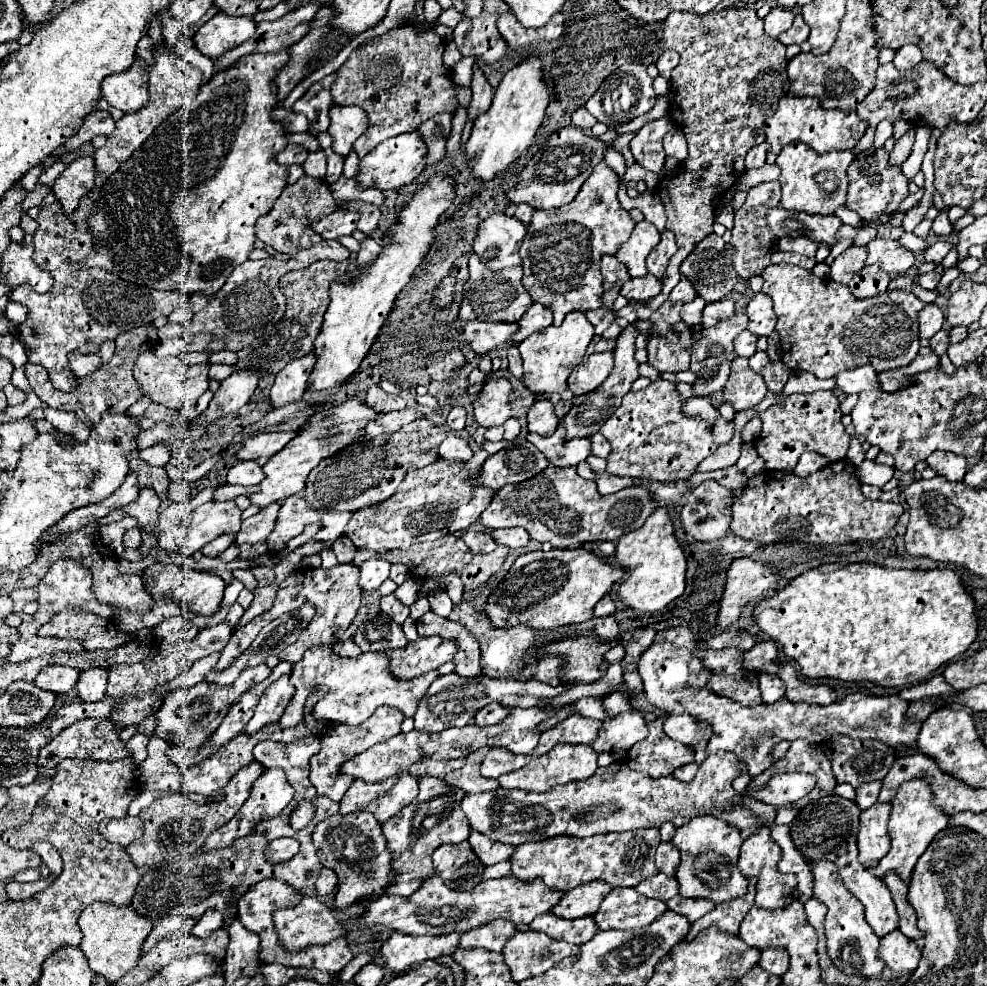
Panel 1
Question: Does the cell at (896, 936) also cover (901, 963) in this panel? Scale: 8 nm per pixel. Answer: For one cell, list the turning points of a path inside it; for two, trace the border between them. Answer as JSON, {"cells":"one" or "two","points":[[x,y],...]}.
{"cells":"one","points":[[900,950]]}

